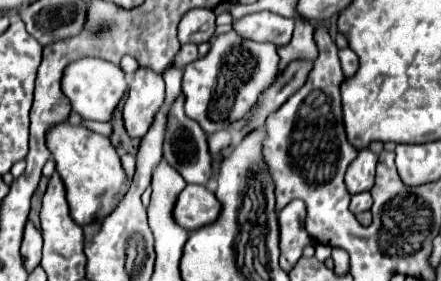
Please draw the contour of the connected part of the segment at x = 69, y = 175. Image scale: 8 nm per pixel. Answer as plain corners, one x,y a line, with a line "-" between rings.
64,121
48,129
46,145
56,161
56,171
64,181
70,215
78,225
86,225
100,217
106,217
116,207
120,197
128,191
130,183
126,183
120,157
108,137
94,133
84,125
70,125
68,121

